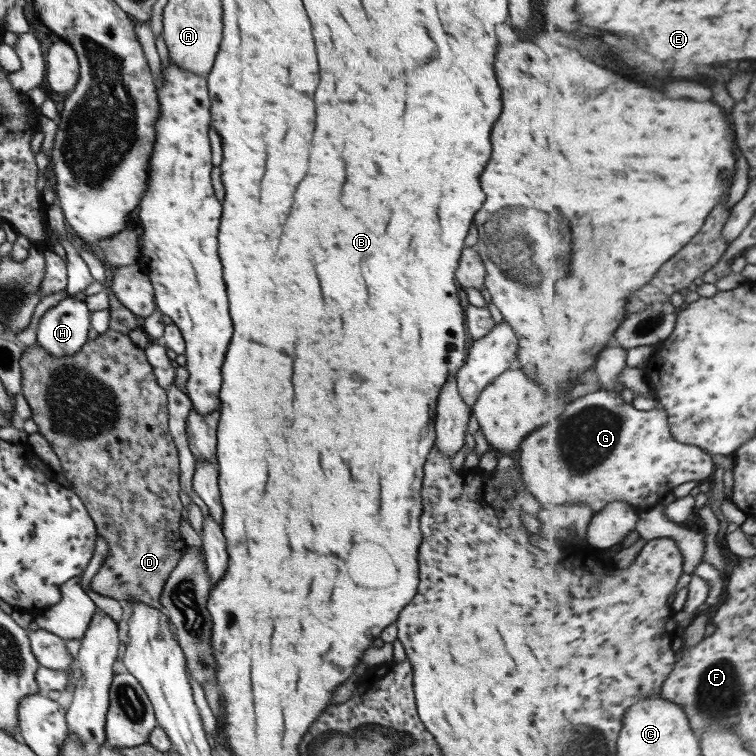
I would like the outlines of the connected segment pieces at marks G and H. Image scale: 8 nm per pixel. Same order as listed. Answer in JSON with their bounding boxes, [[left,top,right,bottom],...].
[[517,387,717,513],[36,296,89,357]]

